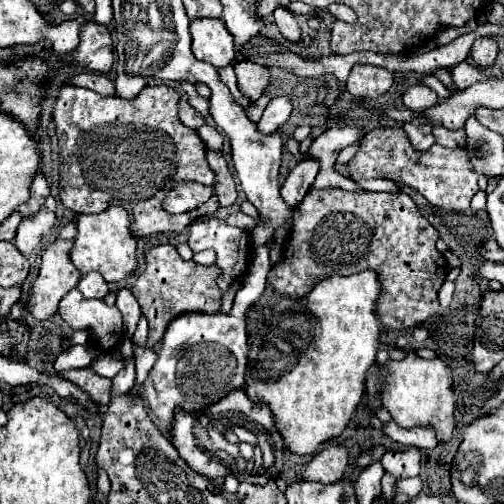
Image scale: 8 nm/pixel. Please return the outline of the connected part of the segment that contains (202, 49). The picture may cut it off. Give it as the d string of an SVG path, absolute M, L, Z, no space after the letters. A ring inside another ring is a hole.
M219 18L191 20L191 36L193 54L199 60L209 62L215 68L223 68L231 64L231 60L235 58L233 36Z

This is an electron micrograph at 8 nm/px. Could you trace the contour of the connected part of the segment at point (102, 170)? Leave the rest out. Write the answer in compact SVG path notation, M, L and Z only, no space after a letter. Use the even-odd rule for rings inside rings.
M63 84L53 106L53 120L59 138L59 156L61 156L61 180L59 180L59 198L65 208L71 208L77 214L99 214L105 208L121 206L131 216L133 236L151 236L161 232L183 232L193 220L211 216L219 208L217 196L211 196L199 208L193 208L185 214L169 214L163 208L167 192L177 182L201 182L205 186L215 184L215 174L207 164L207 146L199 138L197 130L187 128L177 116L179 94L169 86L145 86L135 98L127 100L121 96L101 96L87 88L77 88Z

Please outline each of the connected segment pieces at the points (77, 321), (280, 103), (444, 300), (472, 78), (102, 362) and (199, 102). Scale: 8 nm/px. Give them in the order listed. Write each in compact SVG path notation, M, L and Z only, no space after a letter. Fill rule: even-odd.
M77 288L63 296L59 314L73 330L91 328L103 350L111 350L123 340L123 318L119 316L119 308L109 306L105 300L87 300Z
M277 96L269 102L269 106L263 112L263 118L259 120L259 130L269 134L273 130L277 130L281 124L285 124L289 120L293 112L293 100L289 96Z
M445 280L438 293L440 307L443 307L443 311L447 310L449 307L449 302L451 302L451 298L453 298L453 292L453 282L451 282L451 280Z
M461 62L461 64L453 66L453 68L449 68L449 72L451 72L453 86L455 86L455 90L453 90L455 94L457 94L457 92L463 92L465 88L473 86L475 82L489 80L489 76L487 76L487 74L483 74L479 68L475 68L475 66L467 64L467 62Z
M99 358L95 362L91 362L91 368L105 378L113 378L119 370L123 370L123 362L115 360L115 358Z
M183 82L181 86L183 86L183 90L186 92L188 96L188 102L191 104L191 106L193 106L193 108L195 108L195 110L199 112L202 116L208 116L209 100L200 96L193 84Z

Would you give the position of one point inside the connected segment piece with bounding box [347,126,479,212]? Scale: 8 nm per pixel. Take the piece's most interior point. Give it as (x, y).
(444, 177)

